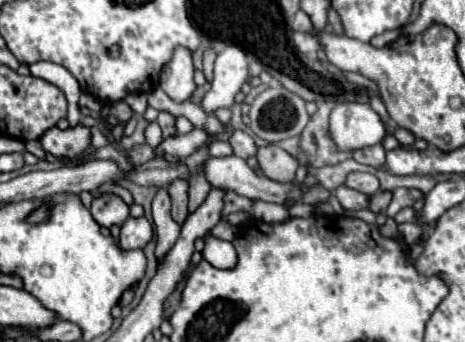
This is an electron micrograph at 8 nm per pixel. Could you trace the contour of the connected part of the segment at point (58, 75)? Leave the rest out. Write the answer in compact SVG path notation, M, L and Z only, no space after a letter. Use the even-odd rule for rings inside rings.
M36 61L28 69L32 69L34 77L50 81L50 83L54 83L56 87L60 87L66 93L66 99L68 99L68 123L70 123L70 127L80 125L82 113L80 113L78 99L80 99L82 89L80 89L76 77L72 77L72 73L68 73L68 69L64 69L62 65L56 65L56 63L50 63L50 61Z

